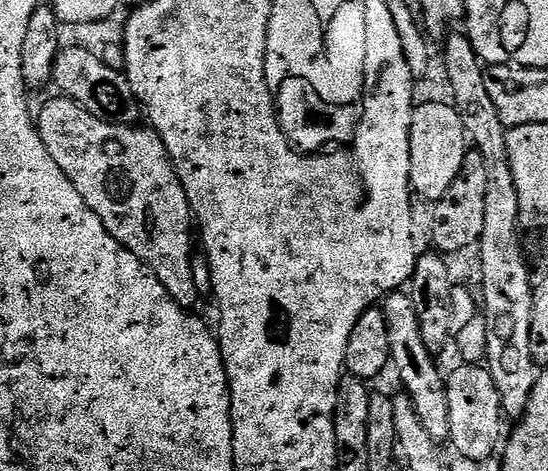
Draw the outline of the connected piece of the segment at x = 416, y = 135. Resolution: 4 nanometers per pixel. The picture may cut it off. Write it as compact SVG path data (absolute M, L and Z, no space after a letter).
M417 104L406 125L409 139L407 159L409 161L409 179L411 190L429 201L444 198L464 163L464 149L468 147L468 137L456 111L446 105Z

